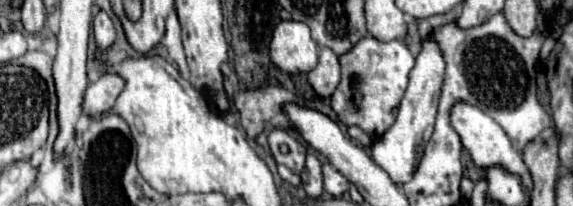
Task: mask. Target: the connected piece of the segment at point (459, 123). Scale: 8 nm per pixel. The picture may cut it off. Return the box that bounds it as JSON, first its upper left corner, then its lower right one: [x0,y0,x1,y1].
[452,102,532,190]

